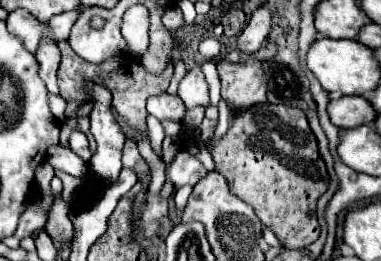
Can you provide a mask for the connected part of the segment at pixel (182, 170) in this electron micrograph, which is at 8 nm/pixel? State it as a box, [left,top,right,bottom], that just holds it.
[165,147,207,193]

